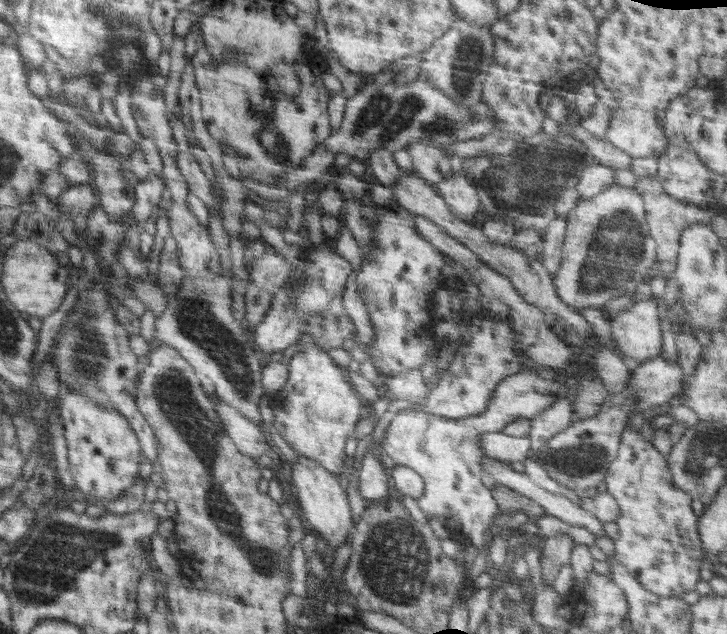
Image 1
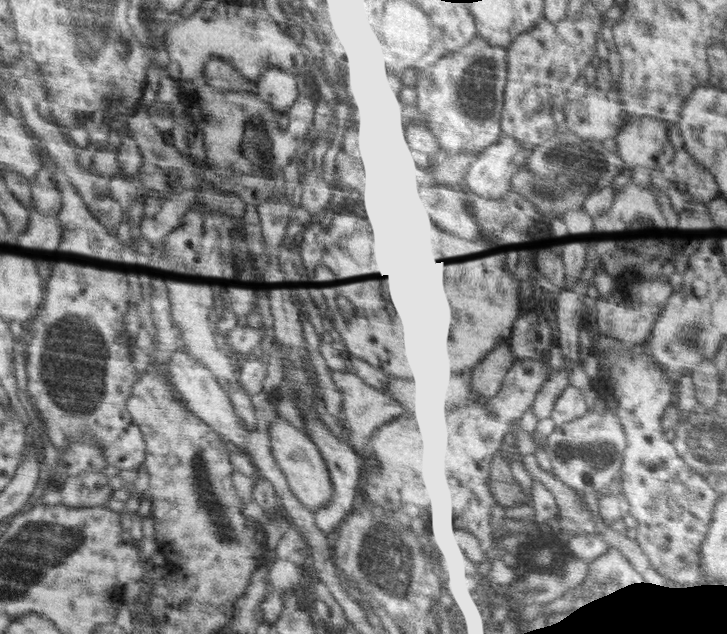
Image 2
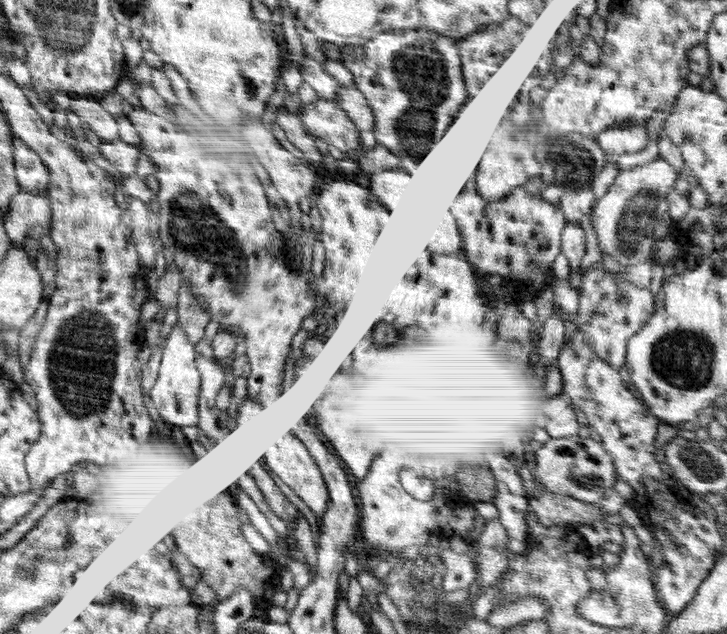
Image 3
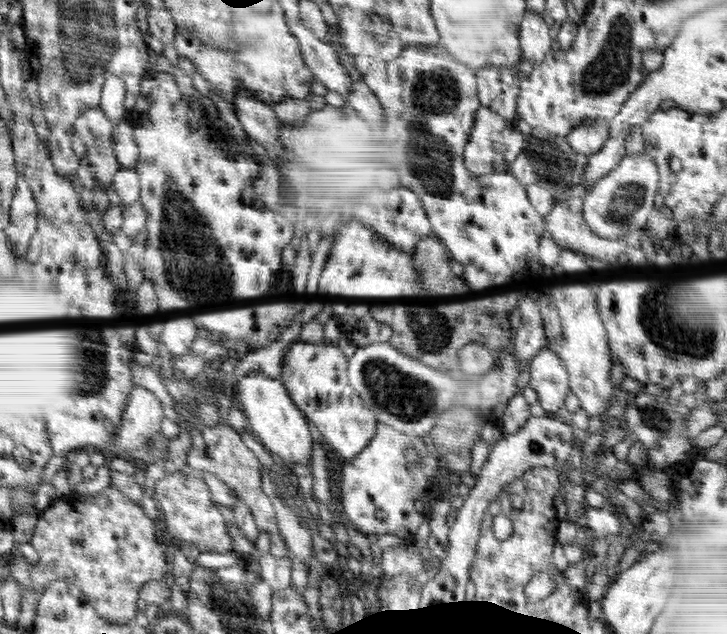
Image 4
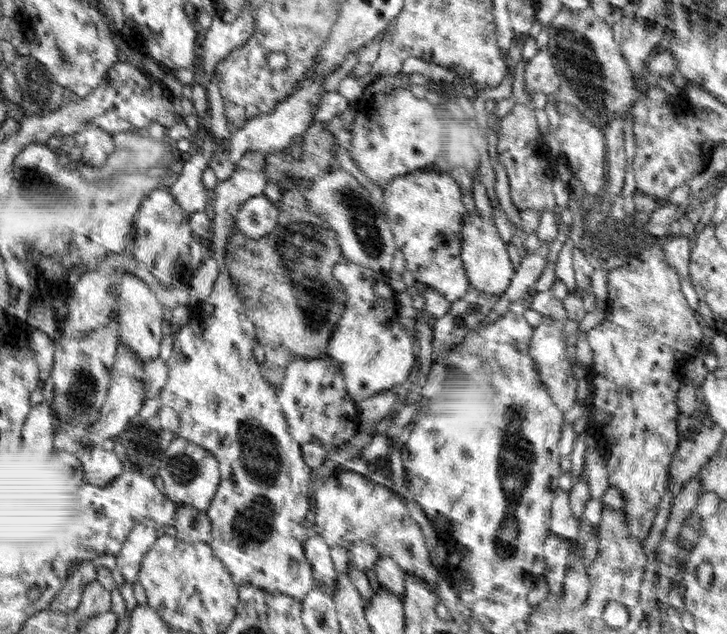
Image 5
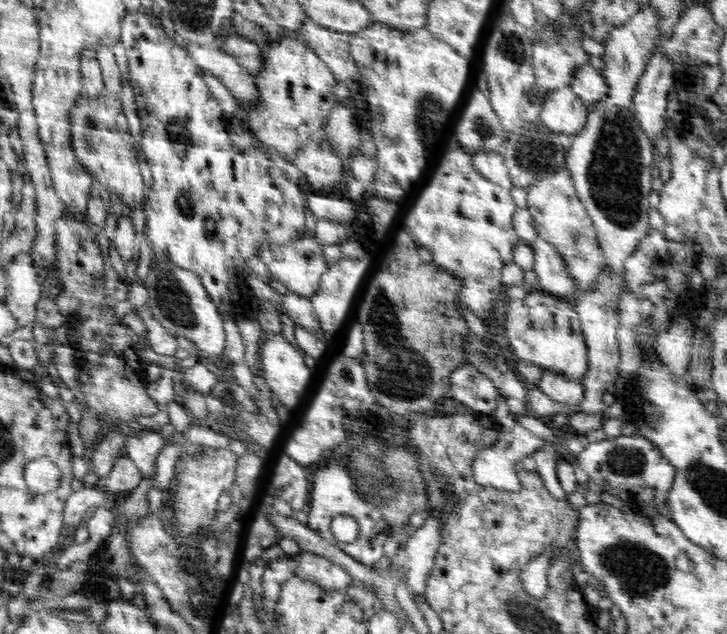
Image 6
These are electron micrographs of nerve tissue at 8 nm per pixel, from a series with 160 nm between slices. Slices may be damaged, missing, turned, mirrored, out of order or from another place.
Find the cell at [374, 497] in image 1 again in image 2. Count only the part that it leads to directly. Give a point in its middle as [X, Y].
[344, 465]

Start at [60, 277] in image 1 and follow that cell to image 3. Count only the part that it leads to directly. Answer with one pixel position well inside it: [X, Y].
[13, 292]

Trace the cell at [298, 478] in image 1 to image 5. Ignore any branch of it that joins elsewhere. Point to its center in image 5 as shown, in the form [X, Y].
[486, 260]

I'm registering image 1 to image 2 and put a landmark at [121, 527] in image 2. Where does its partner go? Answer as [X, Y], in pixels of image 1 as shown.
[142, 531]

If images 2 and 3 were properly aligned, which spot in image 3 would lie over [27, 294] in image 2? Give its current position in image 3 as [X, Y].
[40, 291]

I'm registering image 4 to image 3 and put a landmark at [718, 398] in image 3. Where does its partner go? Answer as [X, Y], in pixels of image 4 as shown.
[710, 363]

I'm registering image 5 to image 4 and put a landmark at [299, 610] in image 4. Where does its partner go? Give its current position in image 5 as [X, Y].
[503, 40]

